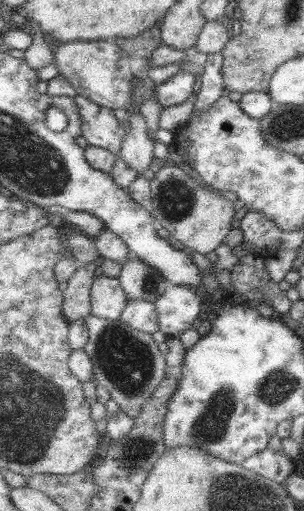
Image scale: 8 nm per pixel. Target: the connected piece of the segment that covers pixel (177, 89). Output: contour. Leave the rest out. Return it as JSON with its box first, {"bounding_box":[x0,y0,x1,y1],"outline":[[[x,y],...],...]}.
{"bounding_box":[154,71,197,108],"outline":[[[186,71],[172,76],[154,88],[154,96],[163,108],[183,104],[195,90],[197,78]]]}

